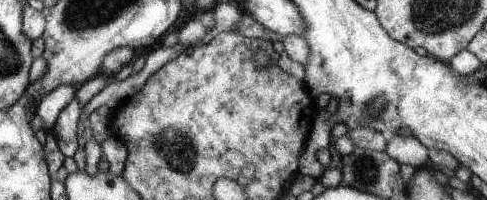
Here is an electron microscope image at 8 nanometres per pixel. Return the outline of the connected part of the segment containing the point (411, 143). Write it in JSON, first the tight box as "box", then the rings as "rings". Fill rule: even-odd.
{"box":[386,136,430,169],"rings":[[[394,136],[386,141],[386,153],[399,164],[406,164],[415,169],[430,166],[429,151],[414,136]]]}

